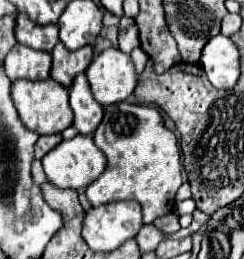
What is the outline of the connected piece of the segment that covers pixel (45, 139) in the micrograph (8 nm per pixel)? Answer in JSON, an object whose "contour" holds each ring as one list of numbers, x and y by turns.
{"contour":[[54,133,54,135,42,135,36,143,36,159,42,159,48,151,52,151,58,143,62,141,62,135,60,133]]}

